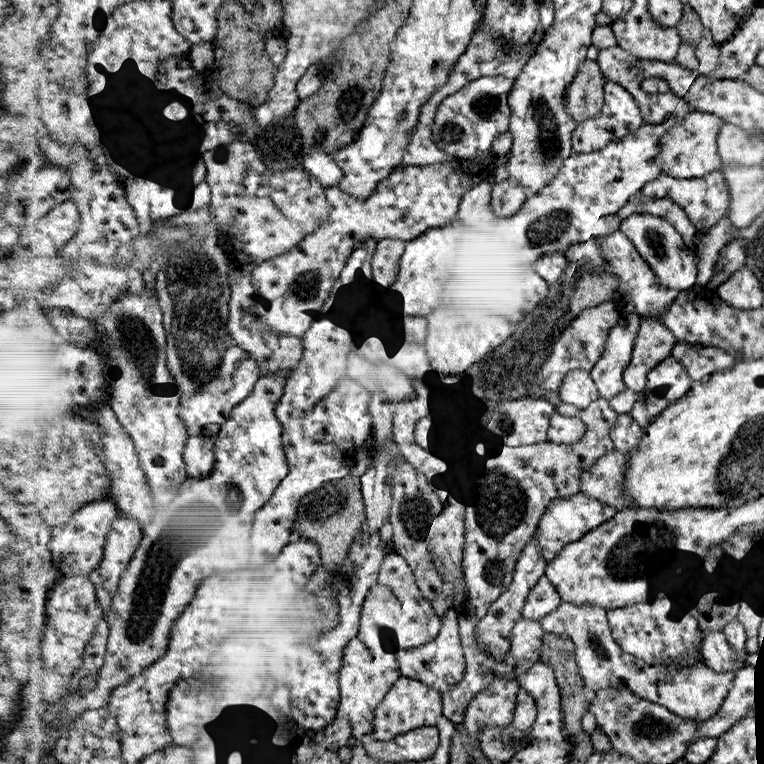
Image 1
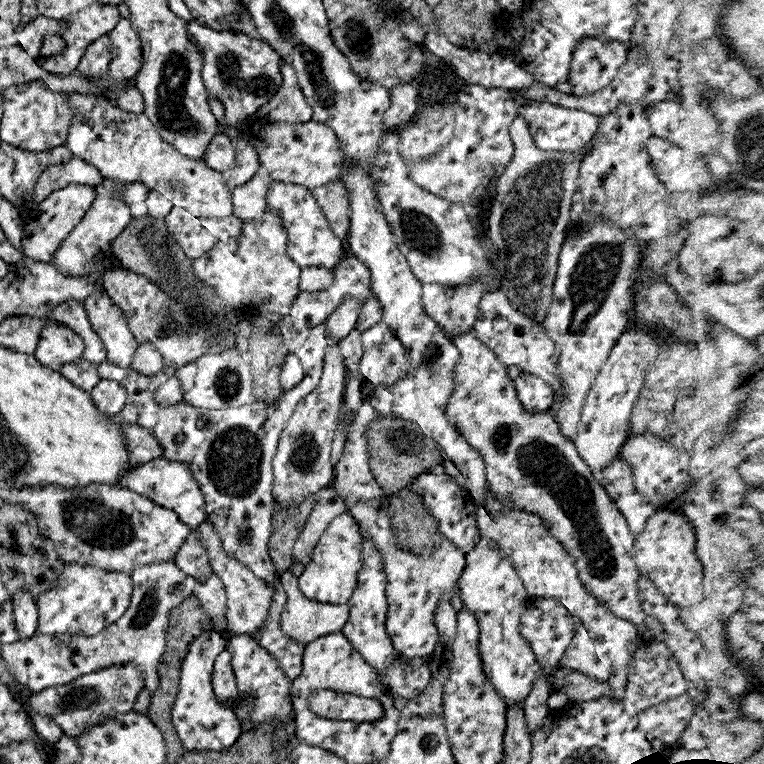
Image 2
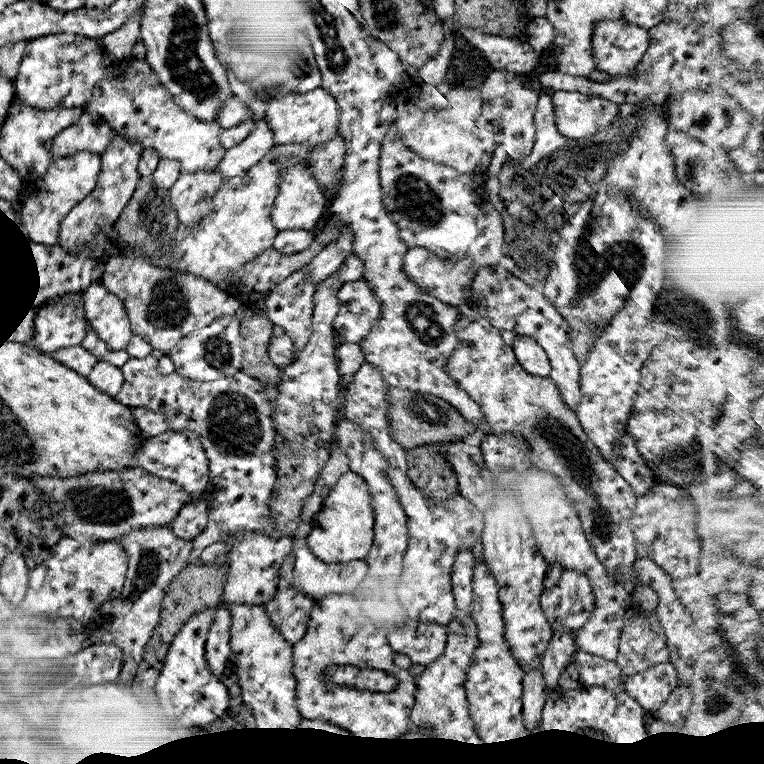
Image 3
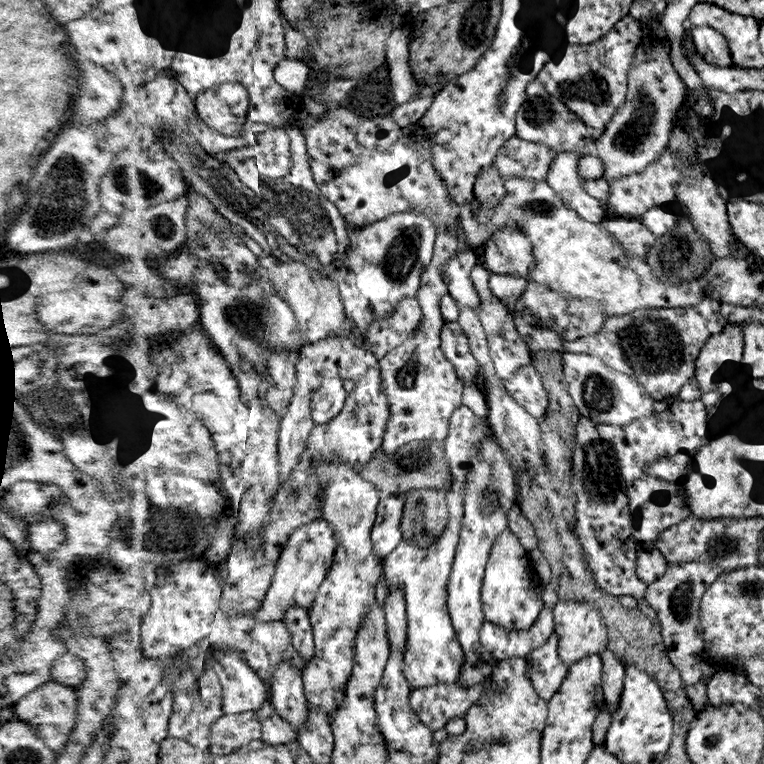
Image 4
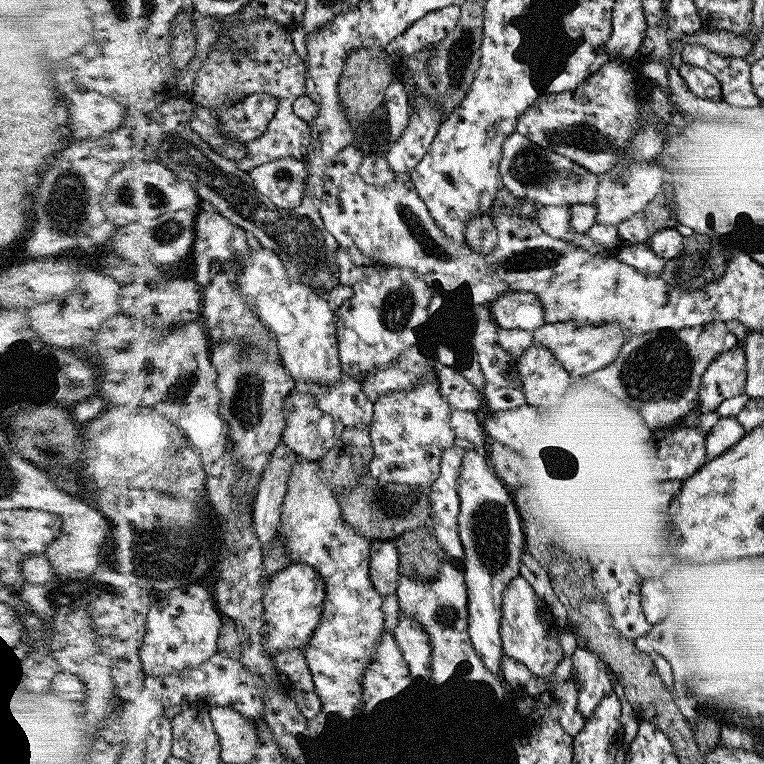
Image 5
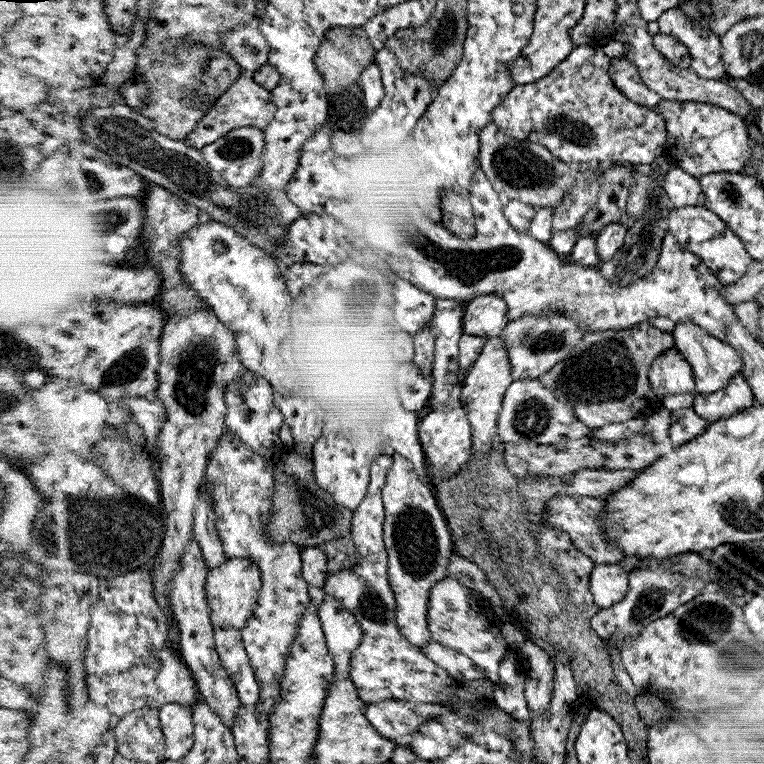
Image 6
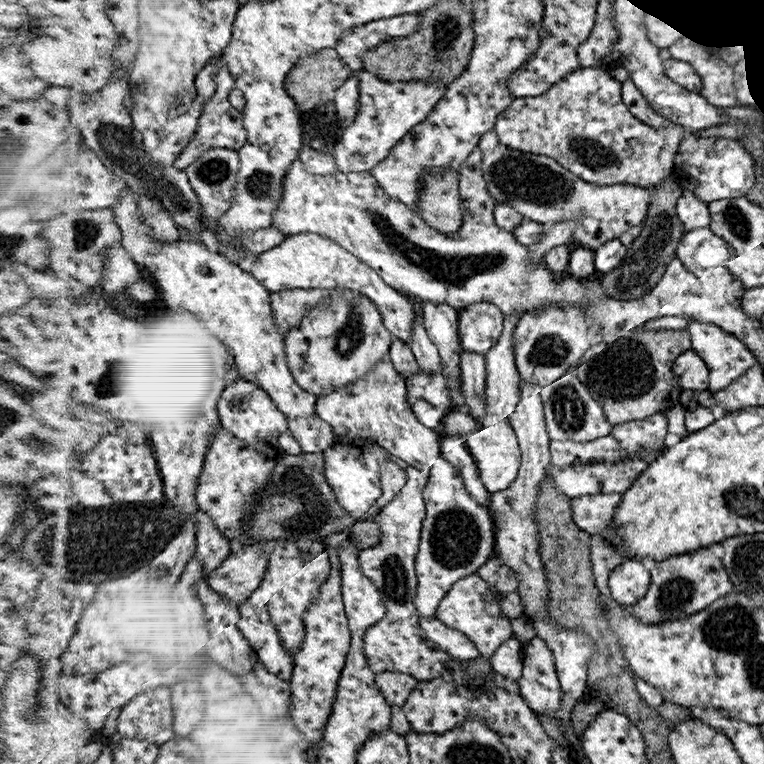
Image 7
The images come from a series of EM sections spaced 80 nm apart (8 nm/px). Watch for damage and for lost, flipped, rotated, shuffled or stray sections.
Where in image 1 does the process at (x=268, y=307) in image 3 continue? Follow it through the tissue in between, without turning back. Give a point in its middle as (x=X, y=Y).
(x=506, y=490)

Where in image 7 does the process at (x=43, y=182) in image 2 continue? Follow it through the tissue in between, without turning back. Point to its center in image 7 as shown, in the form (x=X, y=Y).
(x=693, y=214)

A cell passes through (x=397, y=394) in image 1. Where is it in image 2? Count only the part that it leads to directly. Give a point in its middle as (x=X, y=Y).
(x=344, y=318)

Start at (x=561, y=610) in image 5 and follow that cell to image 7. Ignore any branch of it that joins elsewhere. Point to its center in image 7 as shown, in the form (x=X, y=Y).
(x=494, y=572)

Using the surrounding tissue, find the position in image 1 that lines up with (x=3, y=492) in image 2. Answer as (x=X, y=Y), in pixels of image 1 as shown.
(x=735, y=519)

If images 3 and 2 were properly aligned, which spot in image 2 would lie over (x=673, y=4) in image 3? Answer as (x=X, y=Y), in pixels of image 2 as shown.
(x=645, y=15)

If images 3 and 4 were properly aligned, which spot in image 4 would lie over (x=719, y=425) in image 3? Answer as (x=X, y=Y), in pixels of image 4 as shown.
(x=127, y=493)

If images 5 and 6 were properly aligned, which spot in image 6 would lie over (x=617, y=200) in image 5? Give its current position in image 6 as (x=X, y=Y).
(x=574, y=195)

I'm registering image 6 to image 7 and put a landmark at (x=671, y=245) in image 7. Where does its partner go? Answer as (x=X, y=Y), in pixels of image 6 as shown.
(x=669, y=220)

